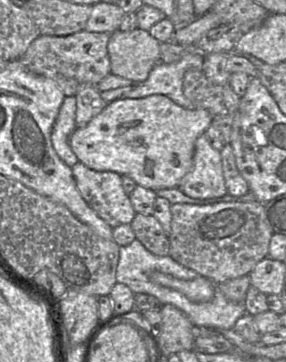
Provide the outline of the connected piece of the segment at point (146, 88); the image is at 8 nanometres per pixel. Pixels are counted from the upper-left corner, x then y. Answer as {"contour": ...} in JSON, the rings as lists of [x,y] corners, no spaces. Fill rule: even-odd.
{"contour":[[[192,52],[172,63],[160,61],[153,67],[145,81],[135,83],[134,87],[119,99],[138,99],[161,94],[183,108],[195,109],[183,93],[183,78],[188,70],[203,70],[204,54],[204,52]]]}

